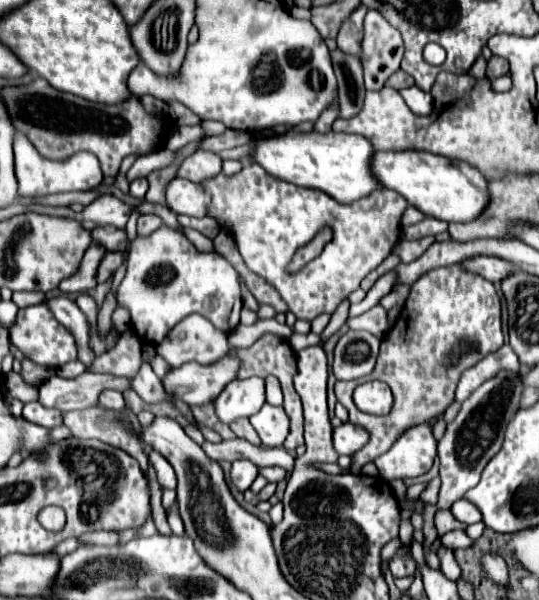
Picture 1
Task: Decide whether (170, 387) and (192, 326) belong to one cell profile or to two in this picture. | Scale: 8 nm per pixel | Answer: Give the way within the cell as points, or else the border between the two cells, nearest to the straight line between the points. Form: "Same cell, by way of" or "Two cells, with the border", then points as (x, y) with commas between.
Two cells, with the border (171, 368), (178, 368), (192, 361), (195, 361), (200, 365), (211, 365), (212, 363), (216, 363), (216, 361), (222, 359), (222, 357), (228, 355)

